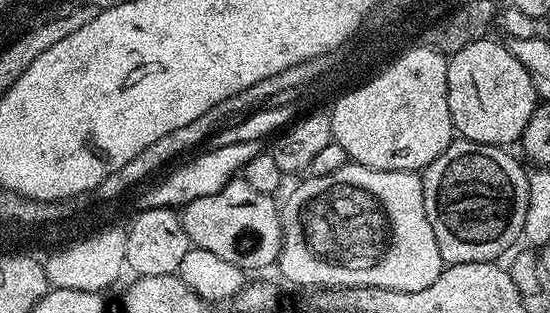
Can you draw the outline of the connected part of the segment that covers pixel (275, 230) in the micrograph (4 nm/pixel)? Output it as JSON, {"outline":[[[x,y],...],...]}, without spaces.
{"outline":[[[242,177],[232,178],[217,193],[200,197],[182,208],[183,228],[192,247],[200,247],[224,261],[242,267],[251,273],[258,267],[276,262],[283,244],[283,226],[279,220],[280,208],[276,200],[265,193],[257,193],[245,185]]]}

